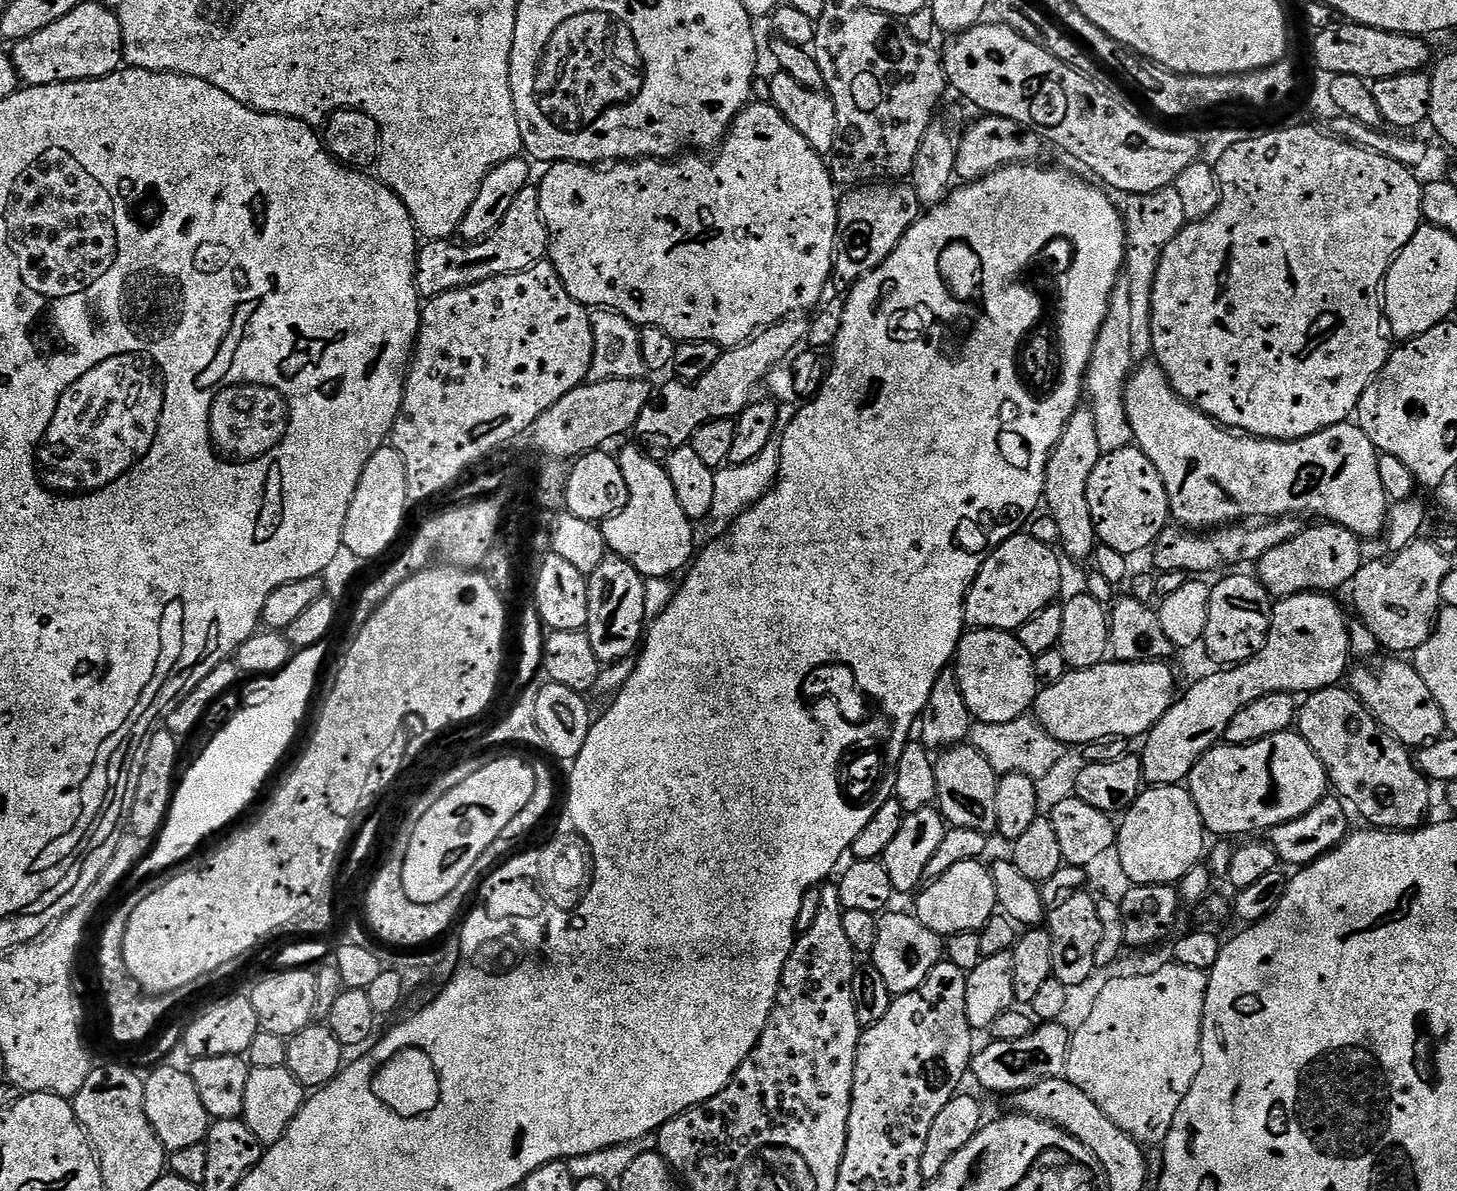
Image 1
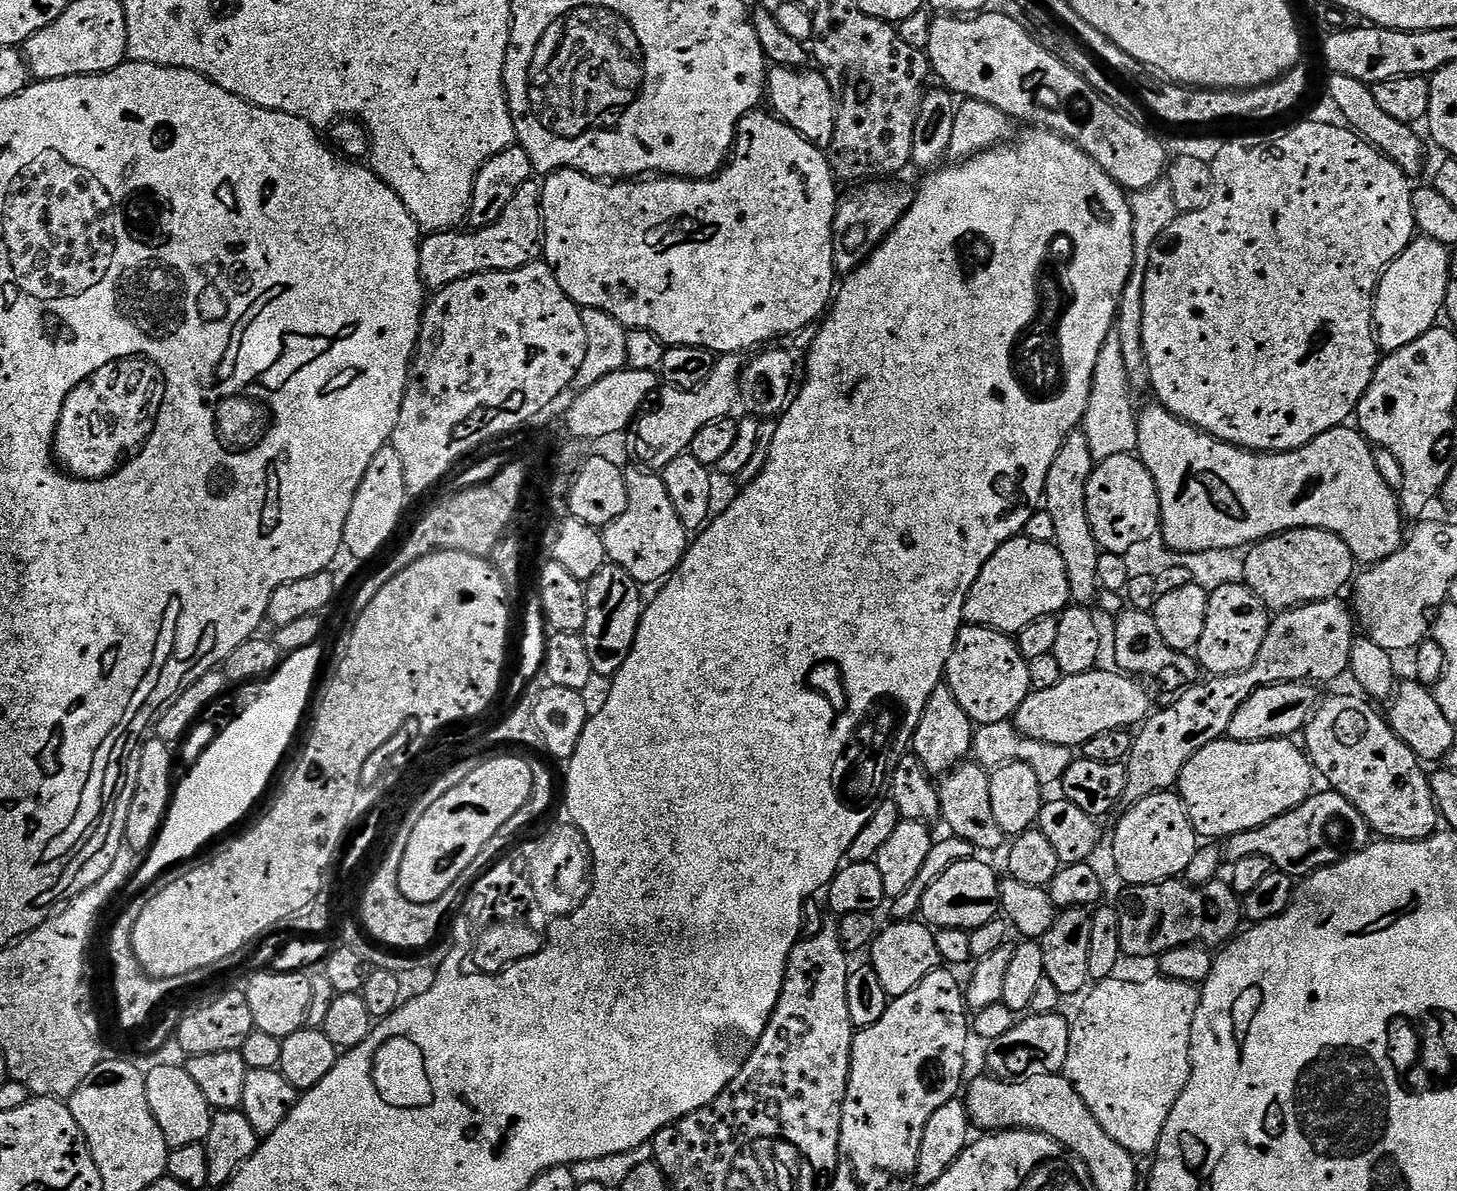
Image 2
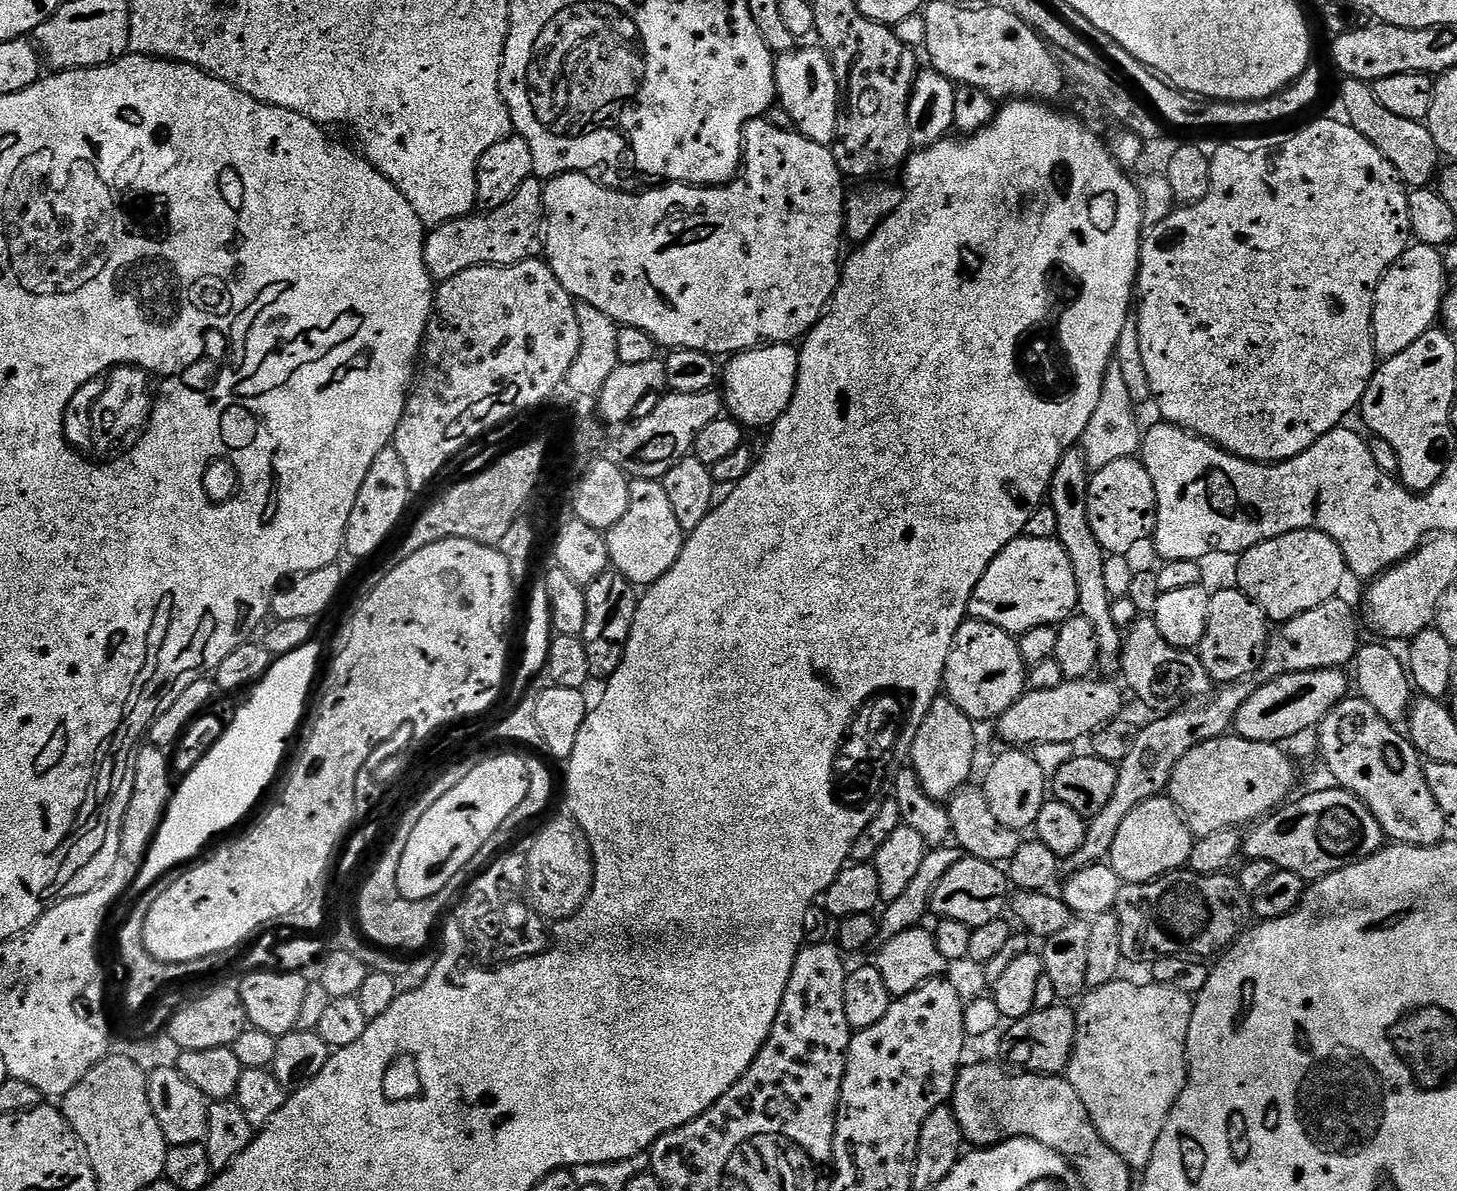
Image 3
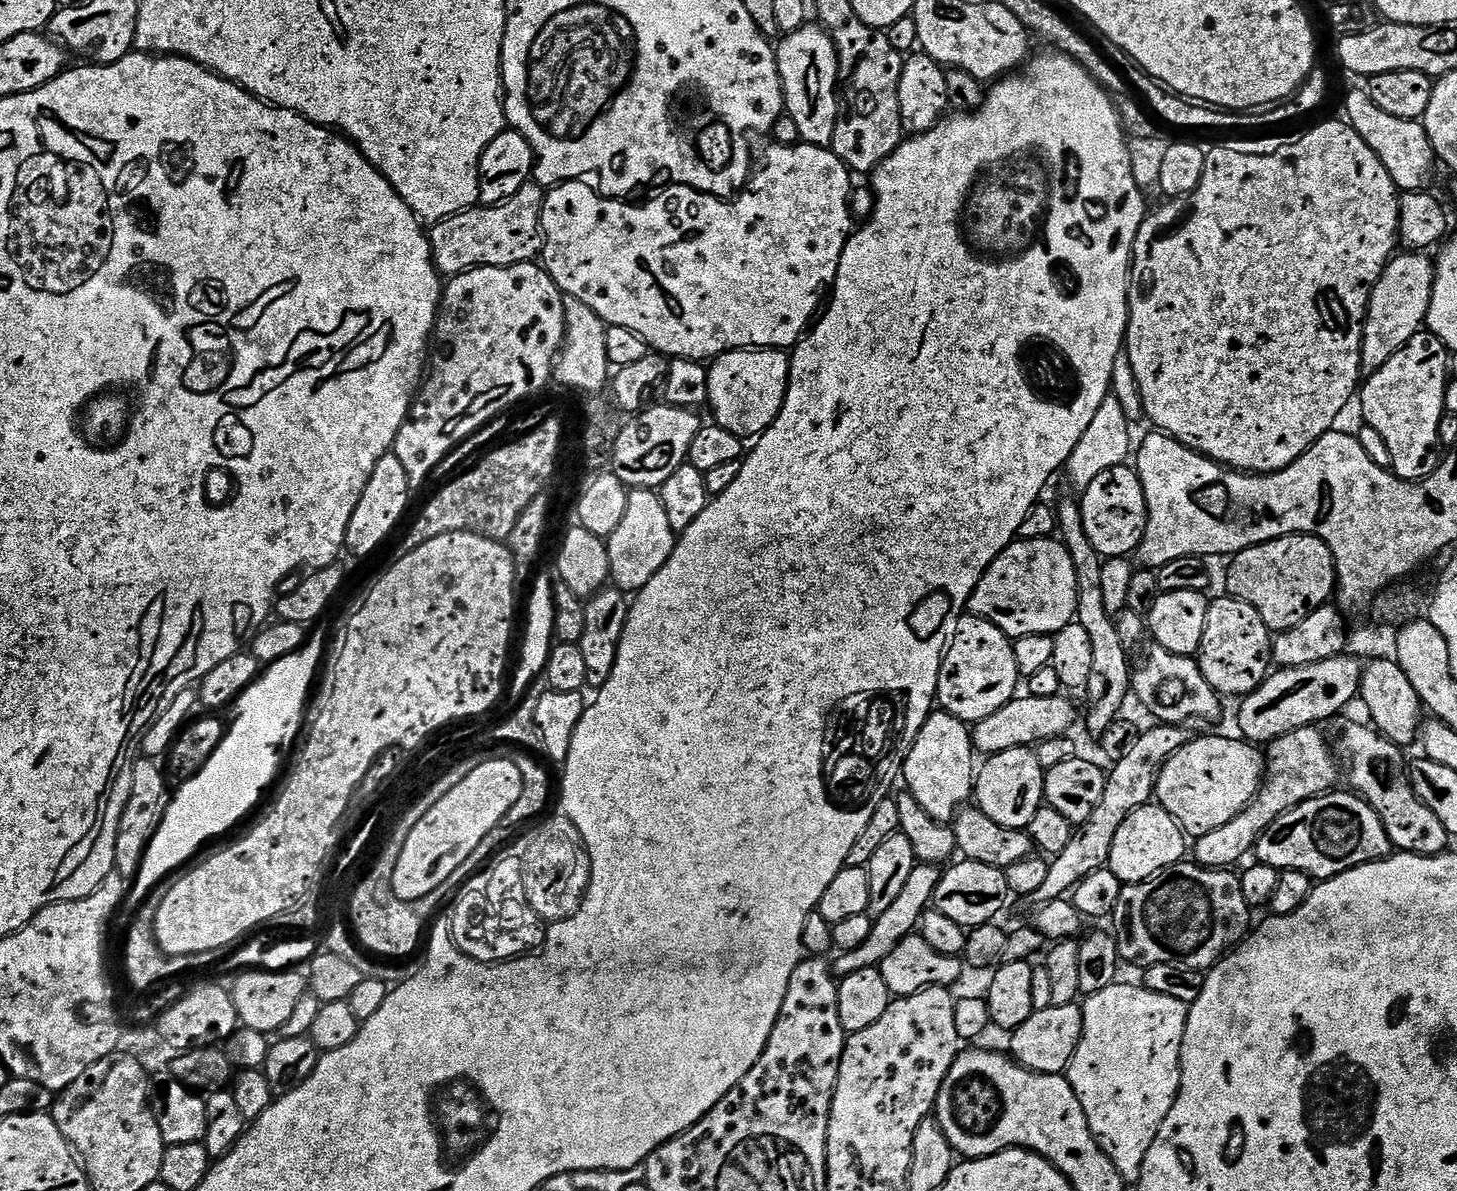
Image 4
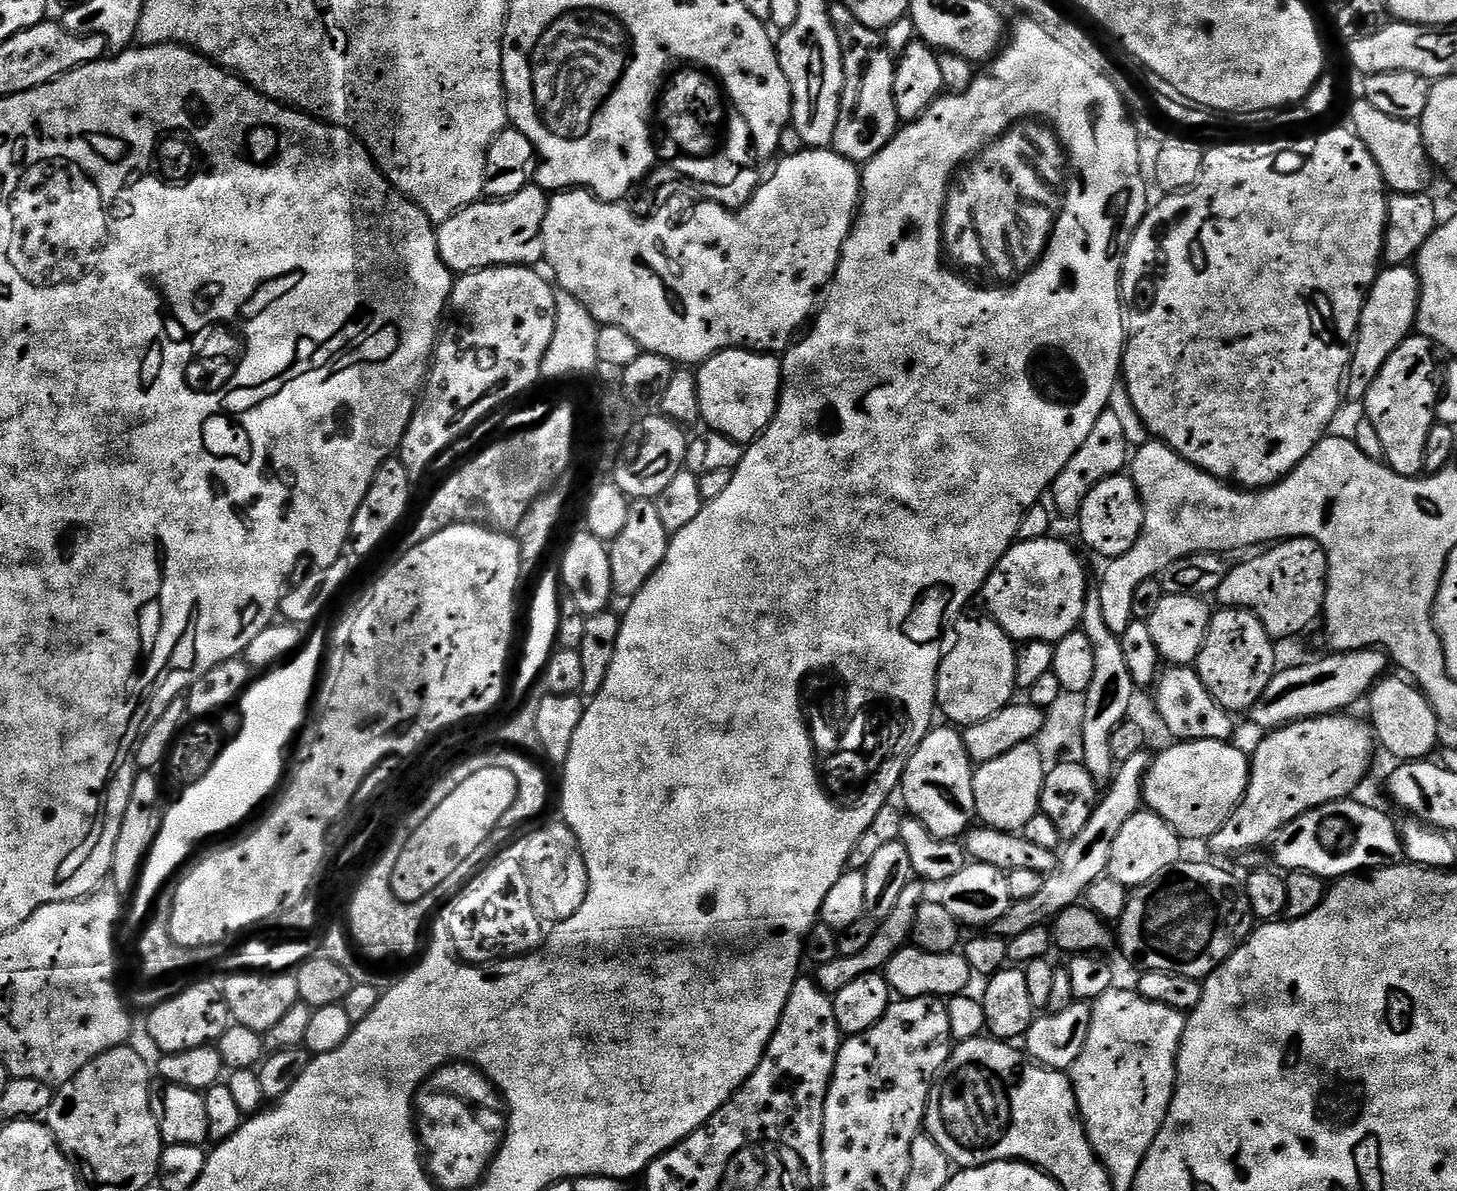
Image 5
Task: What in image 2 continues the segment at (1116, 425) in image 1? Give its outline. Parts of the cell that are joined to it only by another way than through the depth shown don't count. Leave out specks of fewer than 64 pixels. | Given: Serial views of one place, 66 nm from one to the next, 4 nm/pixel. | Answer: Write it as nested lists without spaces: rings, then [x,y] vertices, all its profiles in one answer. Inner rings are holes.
[[[1107,340],[1098,354],[1098,362],[1094,366],[1094,378],[1088,405],[1084,411],[1082,431],[1090,446],[1093,461],[1114,458],[1114,454],[1132,454],[1136,452],[1138,442],[1138,408],[1135,408],[1131,384],[1126,374],[1125,359],[1122,346],[1118,340]]]

